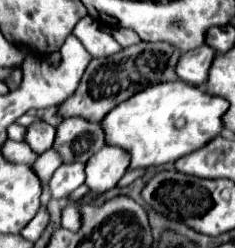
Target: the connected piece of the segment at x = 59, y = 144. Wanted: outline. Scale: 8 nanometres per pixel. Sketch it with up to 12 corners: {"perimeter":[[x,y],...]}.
{"perimeter":[[82,117],[56,127],[64,163],[86,163],[106,143],[100,123]]}

